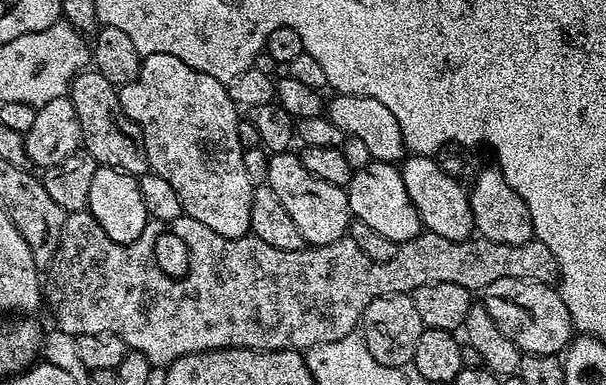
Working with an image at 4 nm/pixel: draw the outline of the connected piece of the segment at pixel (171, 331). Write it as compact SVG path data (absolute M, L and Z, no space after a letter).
M89 209L69 212L64 221L64 229L60 233L58 248L48 268L50 276L47 279L45 276L44 279L44 303L45 306L50 306L50 311L54 314L55 321L58 322L55 323L57 330L73 336L83 335L84 333L116 333L116 337L120 337L120 341L124 341L129 350L144 353L144 357L148 357L151 368L165 369L170 366L172 361L176 361L182 355L191 355L201 351L215 351L225 347L247 347L253 351L289 351L291 349L315 347L328 341L340 341L340 337L355 334L356 328L362 322L364 309L368 309L368 305L372 305L372 301L376 297L404 295L420 289L420 285L436 285L436 281L449 281L451 285L464 285L464 289L468 289L472 293L481 293L485 291L488 285L492 285L492 281L500 281L504 277L549 284L553 284L558 277L558 262L556 257L552 257L552 249L548 249L548 245L544 245L537 237L528 240L524 245L500 245L496 241L488 241L481 237L471 237L464 241L448 241L448 237L440 237L440 233L423 230L422 234L412 237L407 243L401 244L396 257L392 257L392 261L377 263L372 261L368 257L368 253L364 253L364 249L360 249L360 245L356 245L356 241L349 237L337 239L328 245L320 245L319 247L307 245L300 251L289 251L288 249L276 249L276 245L267 245L251 234L229 239L212 229L208 229L208 225L204 225L204 221L196 221L191 215L184 213L168 225L168 230L176 233L180 237L180 241L184 241L184 245L188 245L190 264L186 275L180 279L173 279L165 275L160 269L160 265L156 265L154 260L156 237L162 234L163 230L163 224L150 221L147 222L144 233L140 233L140 237L136 237L136 241L117 243L112 241L112 237L108 237L108 233L104 233L104 229L100 229L96 217L92 217Z

